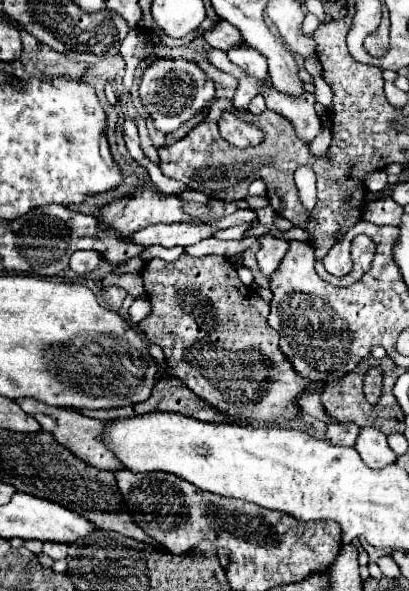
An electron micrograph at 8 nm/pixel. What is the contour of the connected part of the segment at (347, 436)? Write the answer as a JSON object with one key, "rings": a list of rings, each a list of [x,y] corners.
{"rings":[[[355,423],[327,425],[327,441],[329,443],[337,443],[341,447],[355,447],[357,437],[359,437],[359,427]]]}

